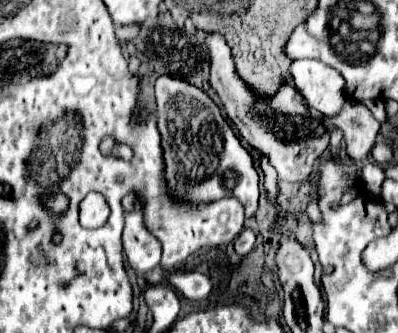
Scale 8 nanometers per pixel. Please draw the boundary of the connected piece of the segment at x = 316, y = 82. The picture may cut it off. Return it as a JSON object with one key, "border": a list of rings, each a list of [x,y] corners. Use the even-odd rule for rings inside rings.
{"border":[[[293,61],[291,77],[295,87],[307,99],[309,107],[321,111],[327,117],[337,115],[347,101],[343,75],[321,61]]]}

